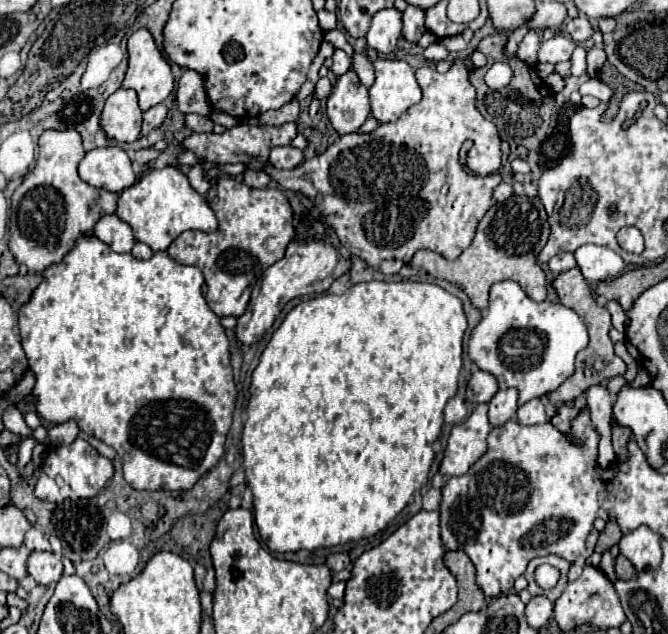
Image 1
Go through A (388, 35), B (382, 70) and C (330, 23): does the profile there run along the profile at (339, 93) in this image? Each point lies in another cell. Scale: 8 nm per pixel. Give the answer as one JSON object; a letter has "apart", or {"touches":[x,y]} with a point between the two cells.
{"A":"apart","B":{"touches":[369,101]},"C":"apart"}

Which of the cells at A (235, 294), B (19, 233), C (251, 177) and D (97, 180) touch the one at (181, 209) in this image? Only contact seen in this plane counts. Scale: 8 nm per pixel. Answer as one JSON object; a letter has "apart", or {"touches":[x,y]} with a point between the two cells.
{"A":{"touches":[199,229]},"B":{"touches":[117,203]},"C":"apart","D":{"touches":[129,186]}}

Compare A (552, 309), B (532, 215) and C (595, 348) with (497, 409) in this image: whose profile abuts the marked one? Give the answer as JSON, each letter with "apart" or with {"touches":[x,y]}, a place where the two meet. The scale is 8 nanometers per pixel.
{"A":{"touches":[517,393]},"B":"apart","C":"apart"}

